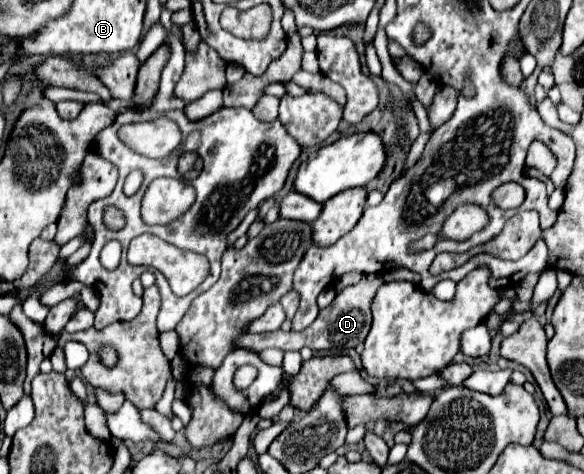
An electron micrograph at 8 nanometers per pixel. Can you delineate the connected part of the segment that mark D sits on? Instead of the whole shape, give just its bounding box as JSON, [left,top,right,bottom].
[234,274,384,352]

